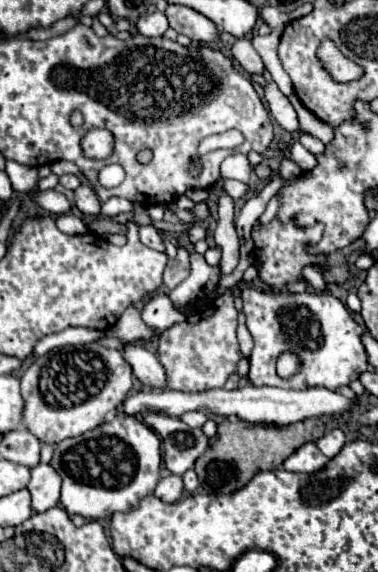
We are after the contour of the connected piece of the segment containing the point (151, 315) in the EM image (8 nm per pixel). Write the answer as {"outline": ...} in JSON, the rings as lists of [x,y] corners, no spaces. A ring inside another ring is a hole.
{"outline":[[[158,293],[154,295],[142,309],[142,319],[146,321],[146,325],[164,331],[170,329],[176,323],[182,323],[184,319],[188,319],[192,313],[182,313],[178,309],[174,309],[172,301],[170,301],[166,293]]]}

